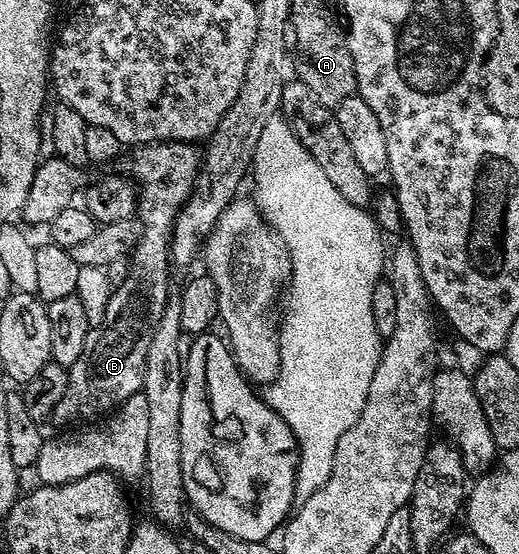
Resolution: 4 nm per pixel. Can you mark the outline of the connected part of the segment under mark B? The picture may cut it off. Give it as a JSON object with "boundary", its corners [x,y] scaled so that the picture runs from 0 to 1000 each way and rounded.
{"boundary":[[[301,256],[289,264],[262,264],[250,278],[249,321],[264,338],[266,437],[243,475],[245,496],[231,509],[227,504],[214,525],[197,588],[177,588],[168,601],[164,630],[148,643],[148,657],[129,670],[125,715],[110,722],[110,736],[102,736],[96,753],[100,764],[121,769],[114,773],[135,771],[129,769],[135,762],[152,762],[158,755],[189,756],[249,722],[249,715],[274,706],[279,635],[287,635],[299,588],[326,543],[322,480],[329,464],[329,421],[345,379],[376,336],[387,271],[364,256]]]}

